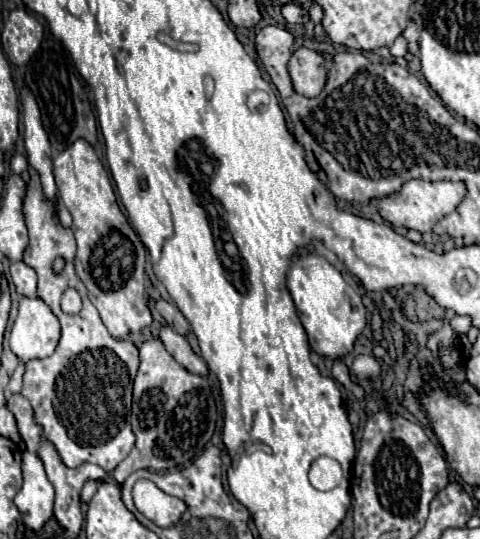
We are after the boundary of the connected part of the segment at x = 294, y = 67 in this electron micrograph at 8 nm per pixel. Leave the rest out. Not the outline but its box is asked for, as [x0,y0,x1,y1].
[288,46,326,98]

